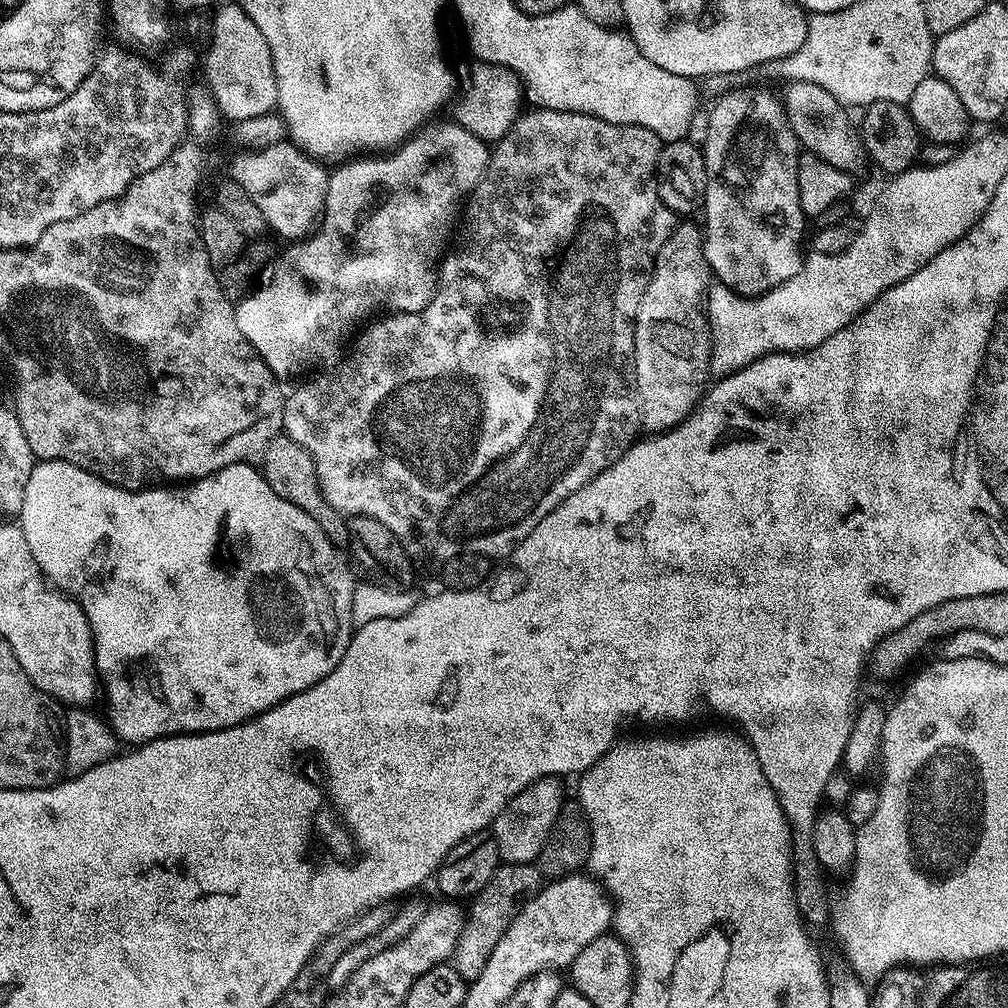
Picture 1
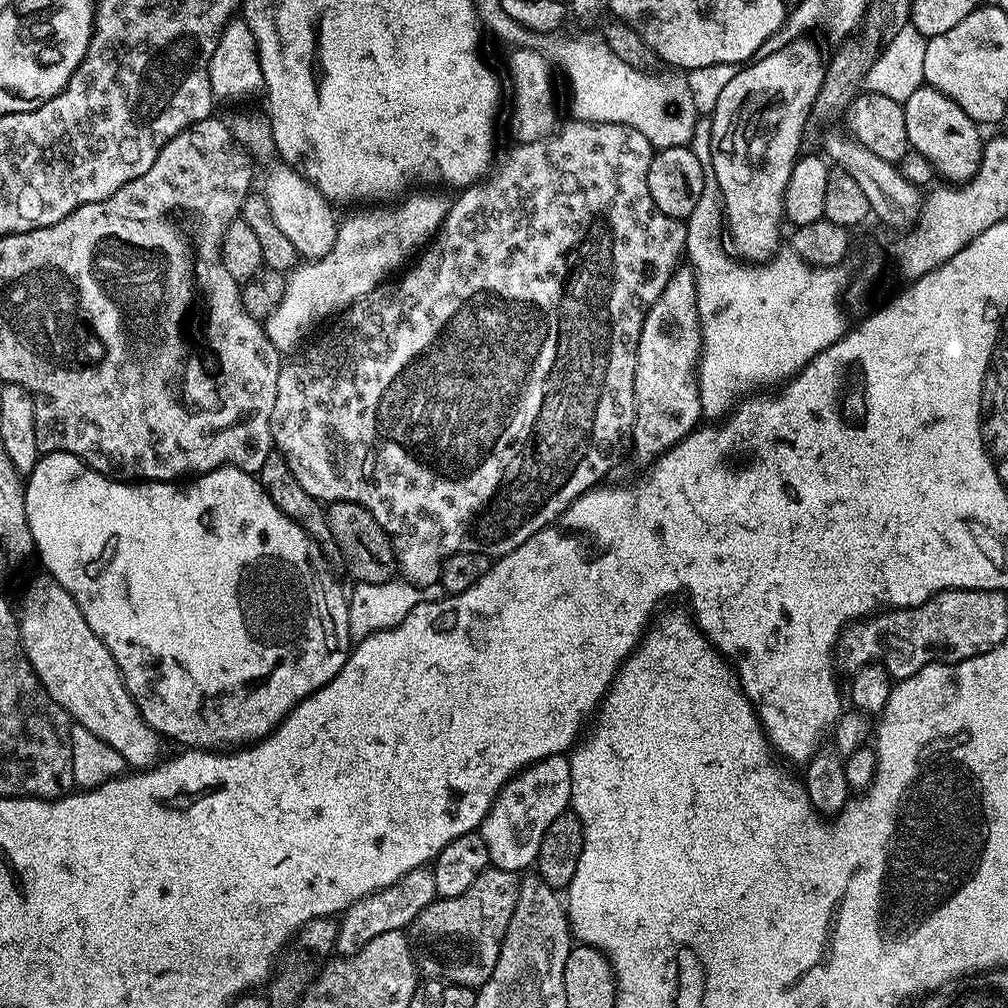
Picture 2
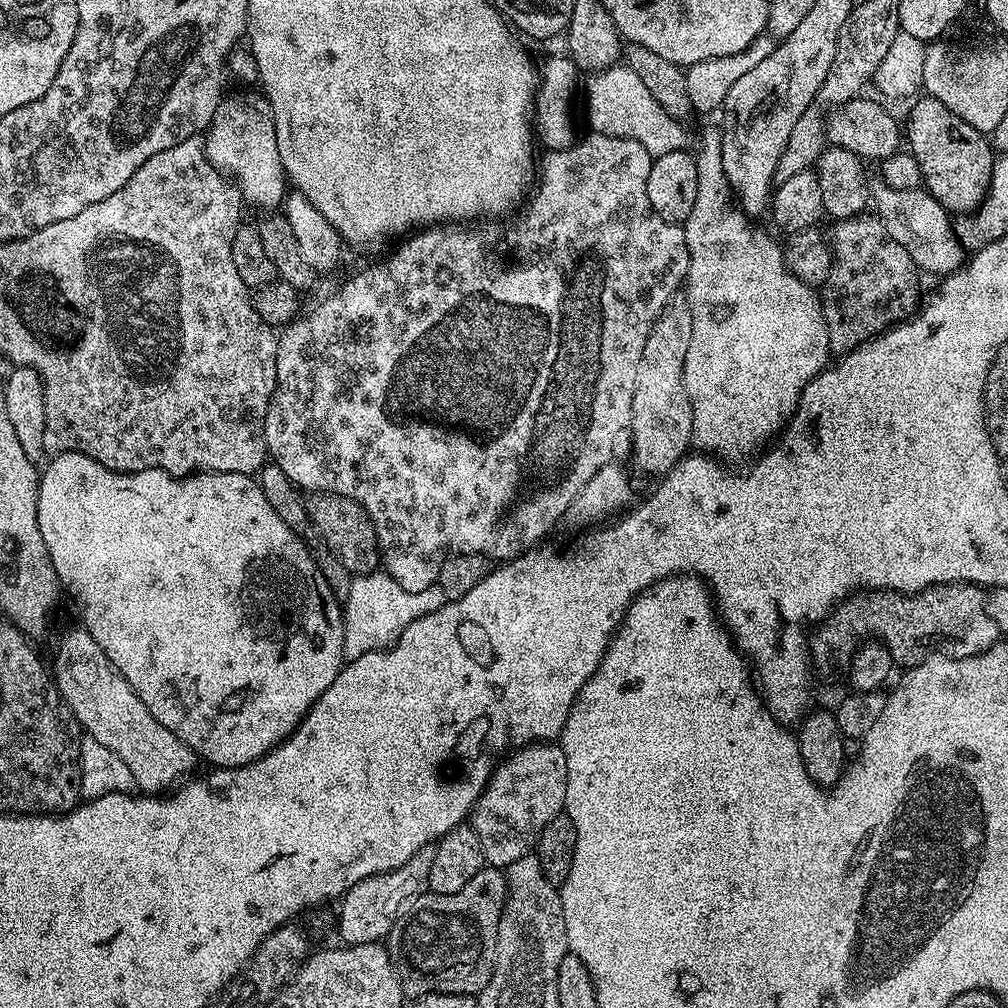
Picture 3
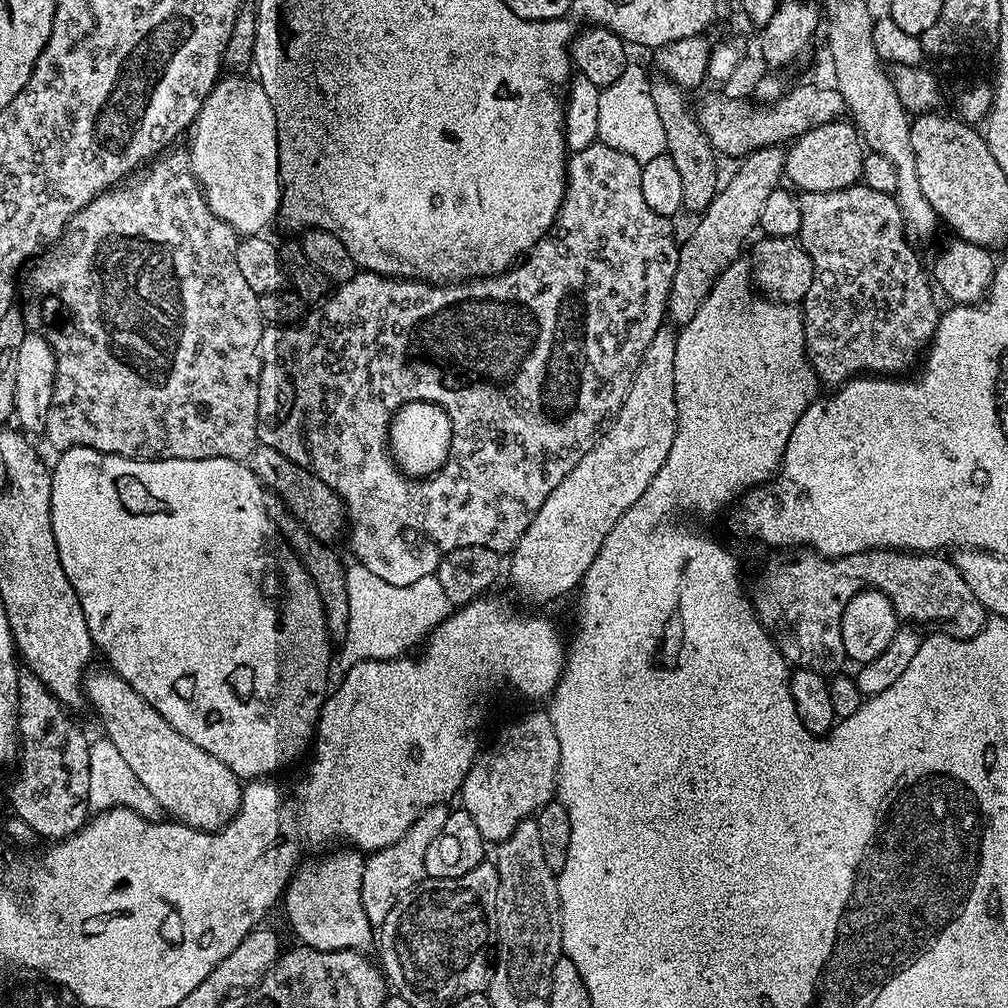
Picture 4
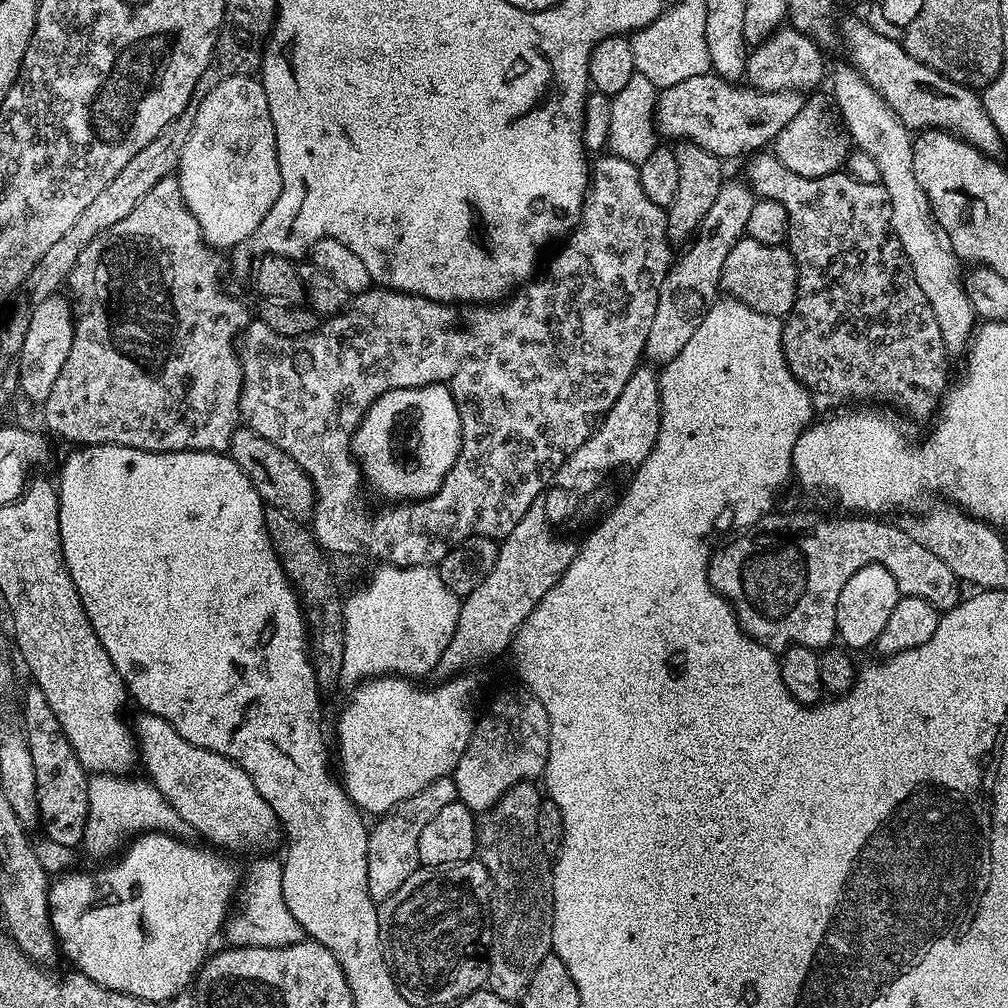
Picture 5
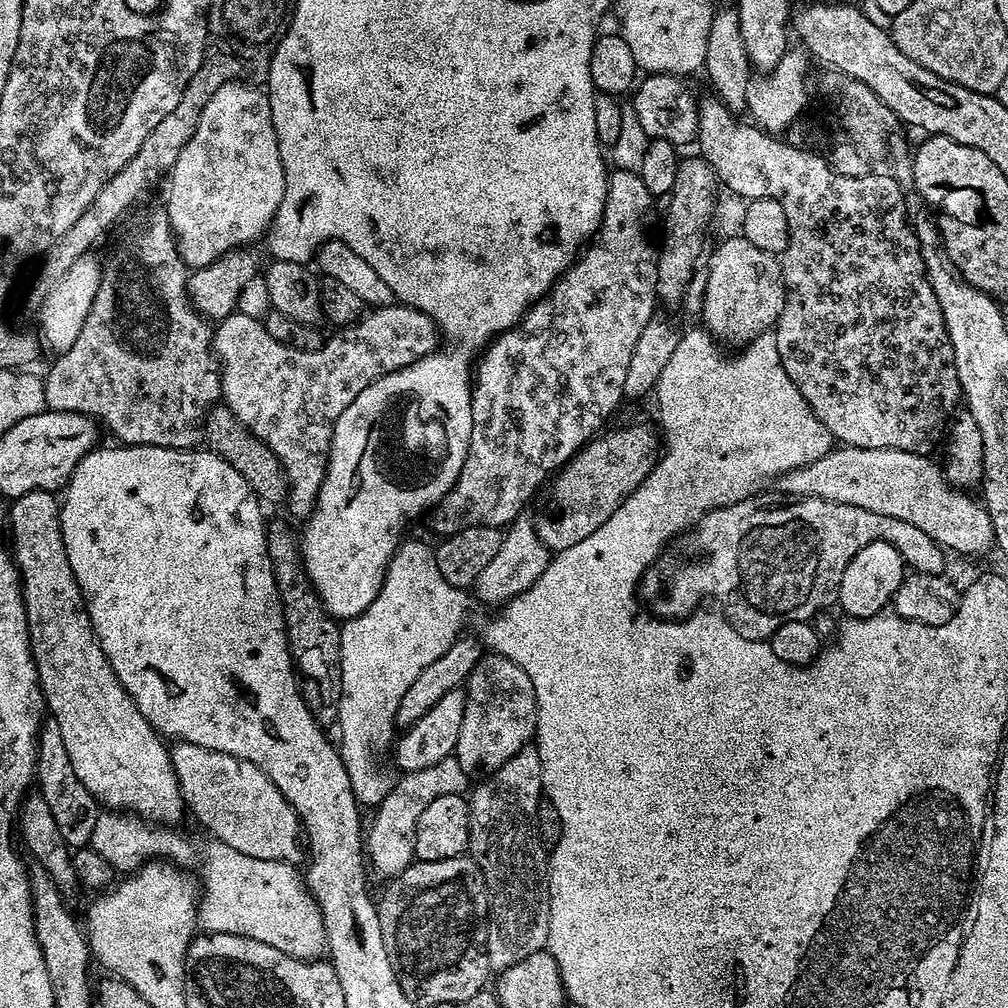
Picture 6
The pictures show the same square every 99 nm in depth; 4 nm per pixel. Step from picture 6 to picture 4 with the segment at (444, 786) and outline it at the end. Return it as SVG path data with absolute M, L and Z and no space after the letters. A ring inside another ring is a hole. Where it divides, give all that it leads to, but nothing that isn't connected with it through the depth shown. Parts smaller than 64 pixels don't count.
M433 804L432 807L423 809L401 840L394 842L389 848L380 848L365 859L362 874L362 906L366 910L366 918L373 926L384 924L386 914L390 914L396 899L425 879L426 850L446 822L448 813L449 809L441 804Z

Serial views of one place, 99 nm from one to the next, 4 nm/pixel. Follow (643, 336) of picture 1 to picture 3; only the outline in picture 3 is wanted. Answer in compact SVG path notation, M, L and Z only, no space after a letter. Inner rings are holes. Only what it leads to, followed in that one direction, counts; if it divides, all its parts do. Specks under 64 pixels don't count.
M676 298L664 309L664 313L654 322L650 330L650 338L646 338L646 346L642 350L640 369L636 375L636 389L632 403L632 456L636 464L644 472L659 477L682 459L689 451L692 440L692 411L688 396L684 392L684 359L686 346L690 344L690 310L683 299Z

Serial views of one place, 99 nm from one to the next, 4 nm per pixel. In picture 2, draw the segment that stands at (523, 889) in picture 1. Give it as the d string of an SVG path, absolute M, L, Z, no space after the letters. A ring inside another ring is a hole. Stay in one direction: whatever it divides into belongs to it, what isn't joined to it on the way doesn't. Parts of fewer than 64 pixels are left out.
M489 866L485 868L482 874L478 874L478 878L474 878L474 882L470 882L470 890L466 890L457 896L437 898L433 904L426 906L426 910L419 912L416 919L413 920L410 925L411 931L414 933L414 951L416 953L416 962L419 971L429 980L443 980L446 984L460 984L463 988L479 990L479 988L481 988L481 986L494 974L494 966L500 957L500 943L504 940L506 930L510 926L510 918L514 914L516 903L518 902L520 882L521 877L517 875L517 873L507 872L506 870L498 870L497 868Z

